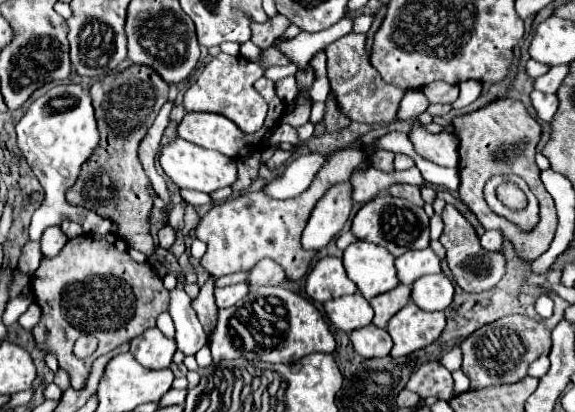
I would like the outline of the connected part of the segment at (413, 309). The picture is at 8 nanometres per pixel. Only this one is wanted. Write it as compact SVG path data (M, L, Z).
M409 301L389 321L387 331L393 337L393 357L403 357L431 345L445 329L445 313L427 313Z

